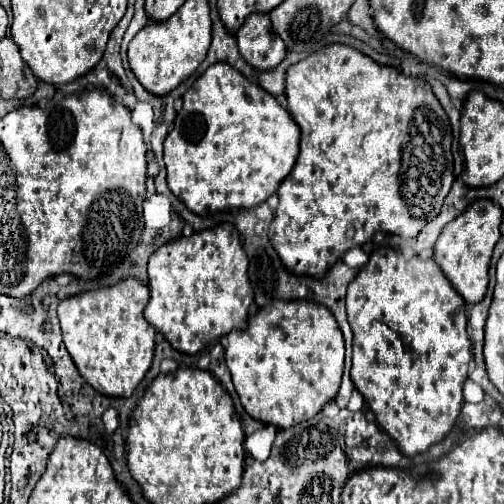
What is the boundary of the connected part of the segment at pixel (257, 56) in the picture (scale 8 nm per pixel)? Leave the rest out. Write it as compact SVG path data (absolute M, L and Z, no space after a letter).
M251 13L241 25L241 29L235 31L235 39L239 45L241 57L259 71L269 71L277 67L277 63L281 63L285 57L285 43L279 39L279 35L275 35L275 29L271 27L267 13Z

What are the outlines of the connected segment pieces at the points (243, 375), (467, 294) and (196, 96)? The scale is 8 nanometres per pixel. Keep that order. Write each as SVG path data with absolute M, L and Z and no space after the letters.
M275 299L269 305L261 307L253 317L249 317L245 329L231 331L229 345L225 349L225 361L245 411L253 419L275 425L279 429L287 429L295 423L311 419L323 409L327 401L335 399L343 375L343 355L343 333L327 307L311 301L281 299Z
M477 199L471 203L459 217L447 223L435 243L435 261L441 271L453 285L453 289L465 299L465 303L479 303L487 291L489 283L489 263L493 255L493 247L499 241L499 225L503 221L501 209L491 199Z
M227 63L209 65L207 71L183 95L183 107L175 117L173 131L165 139L165 165L167 185L189 211L197 215L215 213L233 207L255 207L271 197L279 183L291 173L299 157L301 129L291 113L283 109L275 97L263 87L251 83Z

